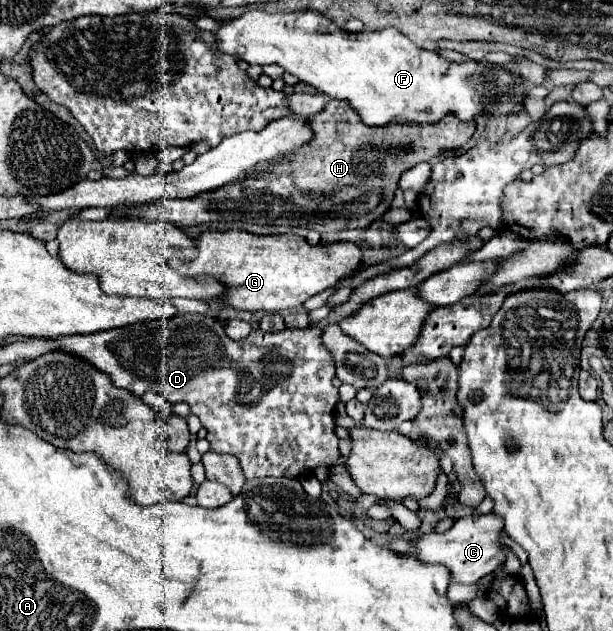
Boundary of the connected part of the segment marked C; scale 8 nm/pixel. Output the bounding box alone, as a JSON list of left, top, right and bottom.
[411,514,505,584]

